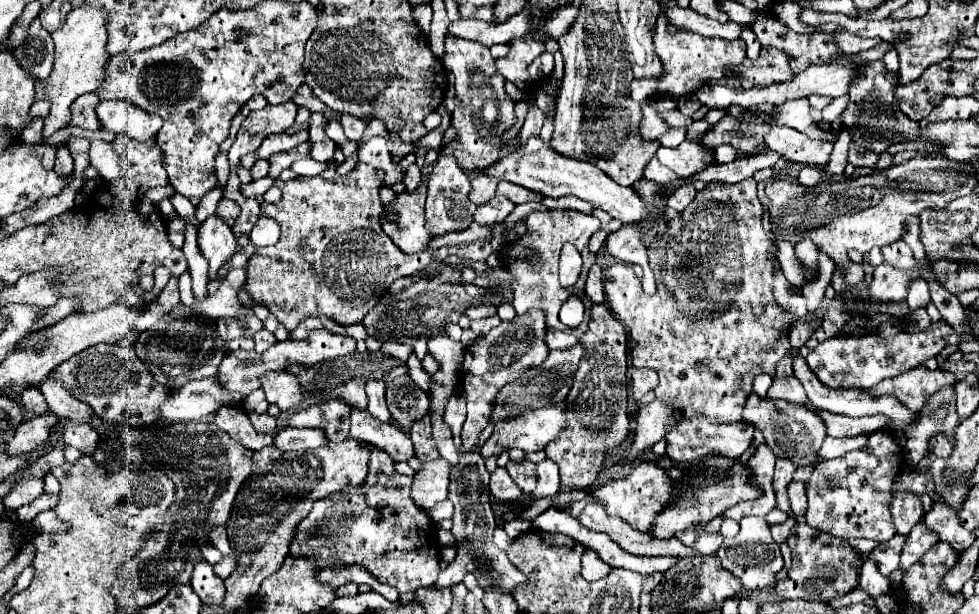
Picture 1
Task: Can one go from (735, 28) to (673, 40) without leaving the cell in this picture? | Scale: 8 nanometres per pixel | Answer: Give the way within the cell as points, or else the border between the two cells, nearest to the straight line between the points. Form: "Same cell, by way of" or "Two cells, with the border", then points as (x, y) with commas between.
Two cells, with the border (664, 12), (667, 23), (670, 24), (672, 28), (692, 31), (708, 38), (720, 37), (726, 40), (733, 40), (739, 38)

